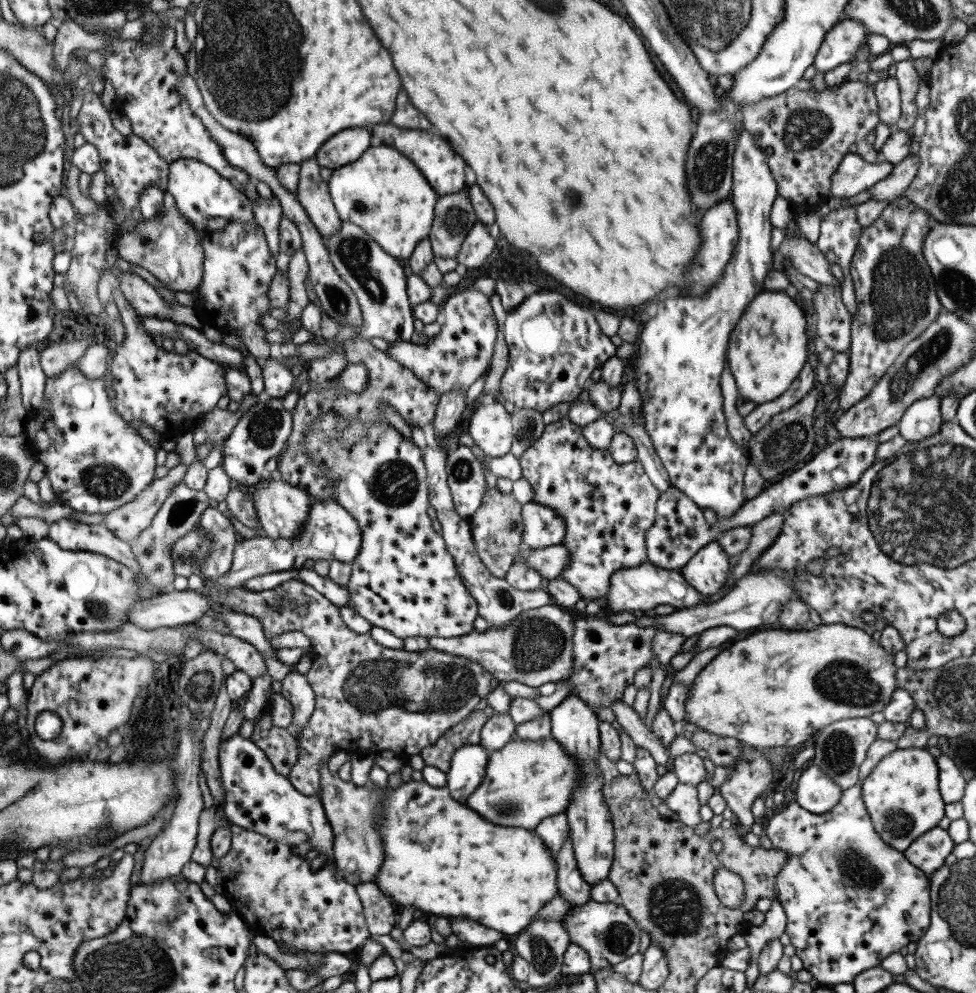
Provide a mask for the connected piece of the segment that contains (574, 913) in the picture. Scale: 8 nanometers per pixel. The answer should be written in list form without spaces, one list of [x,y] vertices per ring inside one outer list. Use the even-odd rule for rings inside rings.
[[[589,902],[569,909],[561,922],[570,942],[578,944],[590,960],[588,973],[593,976],[597,969],[611,967],[639,950],[639,929],[627,911],[617,903]]]

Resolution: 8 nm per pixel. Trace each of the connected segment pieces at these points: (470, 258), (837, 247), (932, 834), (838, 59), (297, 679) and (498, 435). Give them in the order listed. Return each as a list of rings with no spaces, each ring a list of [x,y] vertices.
[[[476,222],[462,240],[455,256],[457,264],[462,264],[465,269],[478,268],[495,248],[494,242],[495,239],[487,234],[486,225]]]
[[[855,206],[850,208],[838,208],[820,218],[818,239],[815,246],[831,264],[837,264],[842,272],[842,282],[839,283],[839,295],[841,303],[851,315],[855,314],[855,297],[849,264],[857,241],[860,237],[861,226],[856,221]]]
[[[935,827],[918,836],[902,853],[915,868],[929,875],[943,866],[953,845],[948,832]]]
[[[845,18],[837,21],[825,33],[824,41],[813,57],[815,70],[825,73],[839,64],[852,63],[855,60],[854,54],[863,45],[867,47],[867,35],[864,26],[856,20]]]
[[[291,670],[289,671],[285,677],[282,678],[281,682],[281,692],[280,696],[282,698],[285,698],[291,704],[292,708],[292,715],[291,715],[291,722],[289,726],[290,734],[293,734],[295,739],[297,739],[297,745],[298,745],[298,739],[300,736],[300,732],[302,731],[302,728],[305,726],[305,723],[308,721],[308,718],[310,717],[310,714],[313,712],[314,709],[314,693],[311,687],[309,687],[309,684],[307,683],[307,680],[305,679],[305,676],[303,673],[299,673],[297,671]]]
[[[486,400],[469,416],[467,434],[486,456],[509,453],[512,443],[510,415],[500,400]]]

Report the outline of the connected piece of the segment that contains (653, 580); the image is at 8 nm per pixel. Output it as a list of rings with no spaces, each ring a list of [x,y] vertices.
[[[645,561],[636,567],[615,571],[610,576],[608,591],[604,594],[602,604],[609,606],[613,614],[629,610],[649,611],[657,604],[668,604],[676,611],[700,604],[701,600],[705,600],[706,597],[709,596],[689,586],[688,581],[680,575],[679,570],[665,570]]]

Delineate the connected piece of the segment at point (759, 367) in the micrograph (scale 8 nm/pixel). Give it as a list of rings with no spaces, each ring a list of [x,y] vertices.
[[[761,290],[748,302],[728,336],[726,362],[738,394],[757,405],[776,399],[808,360],[803,310],[784,291]]]

